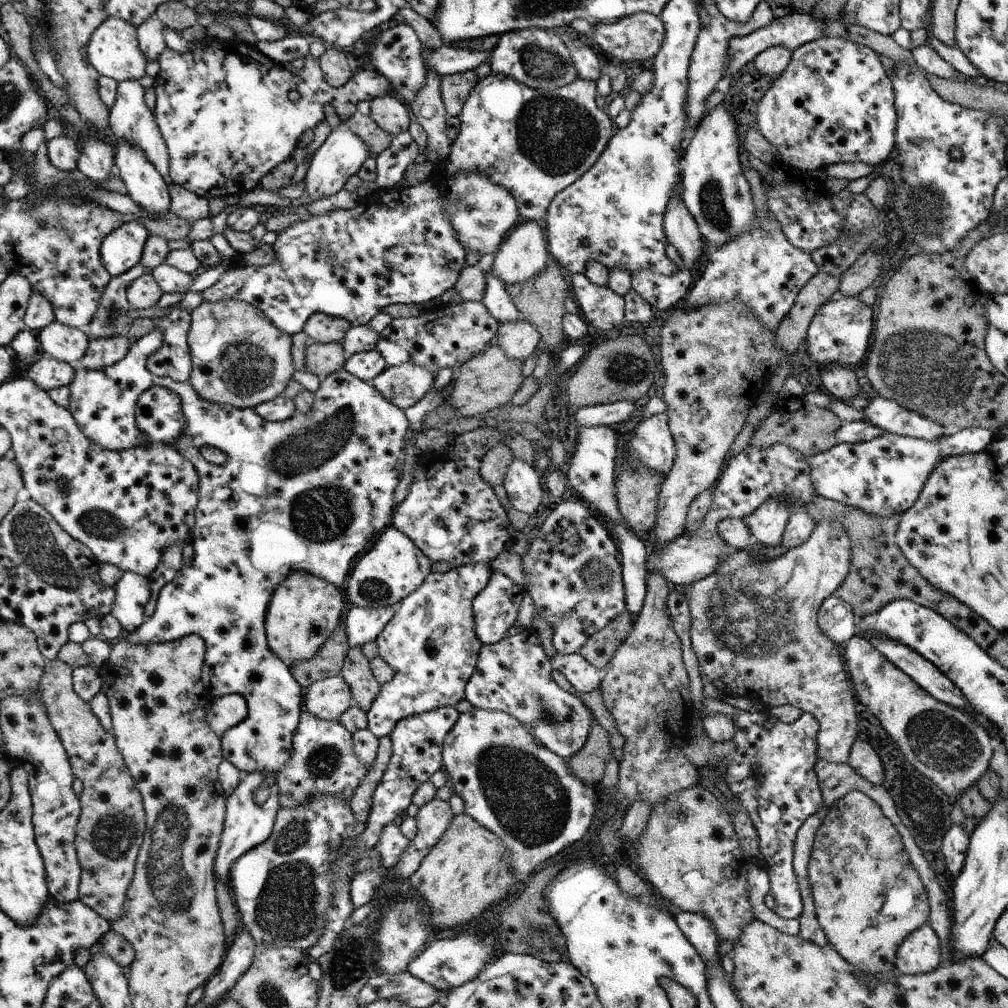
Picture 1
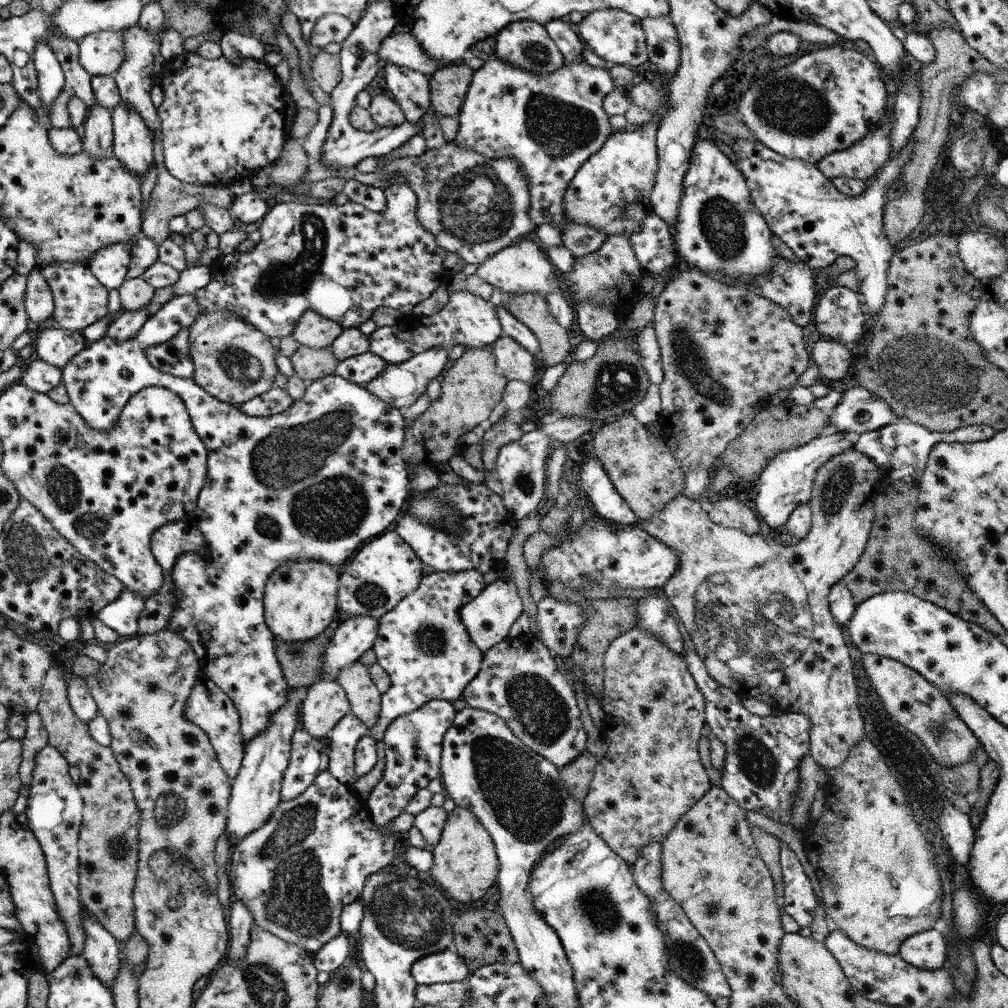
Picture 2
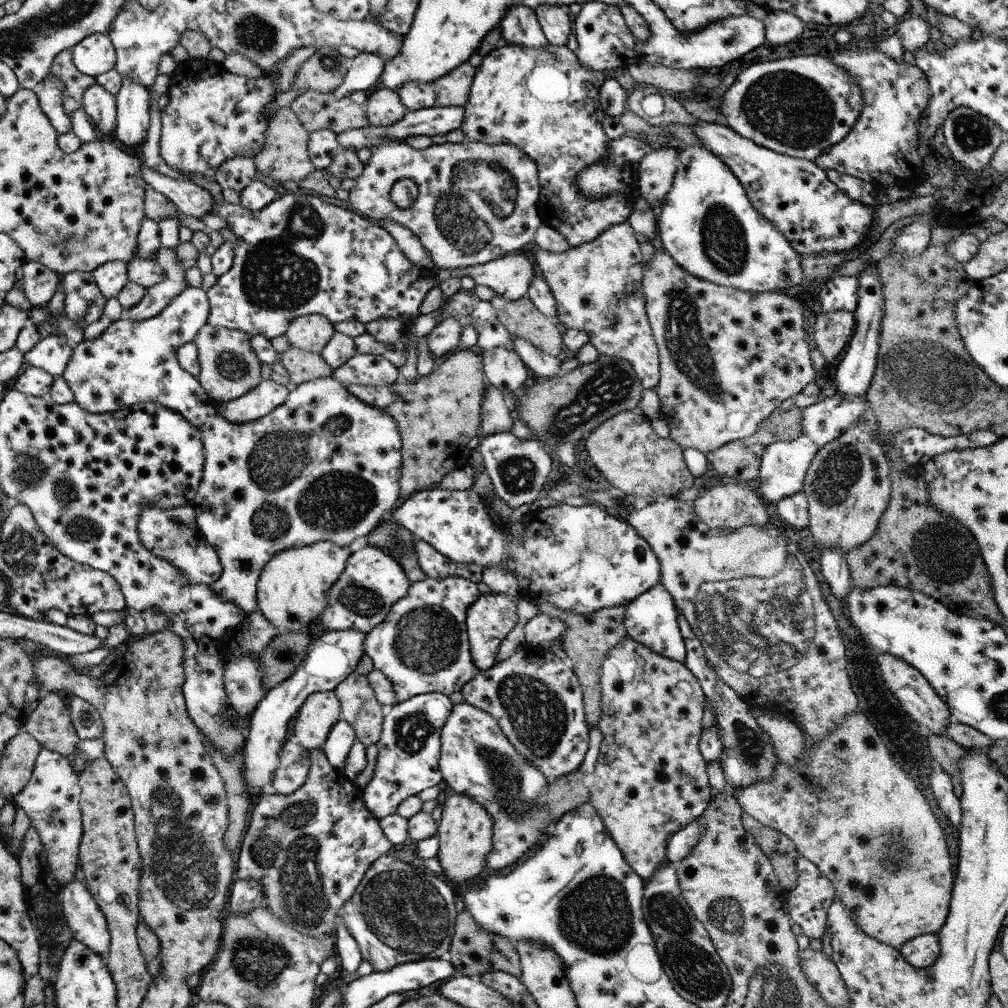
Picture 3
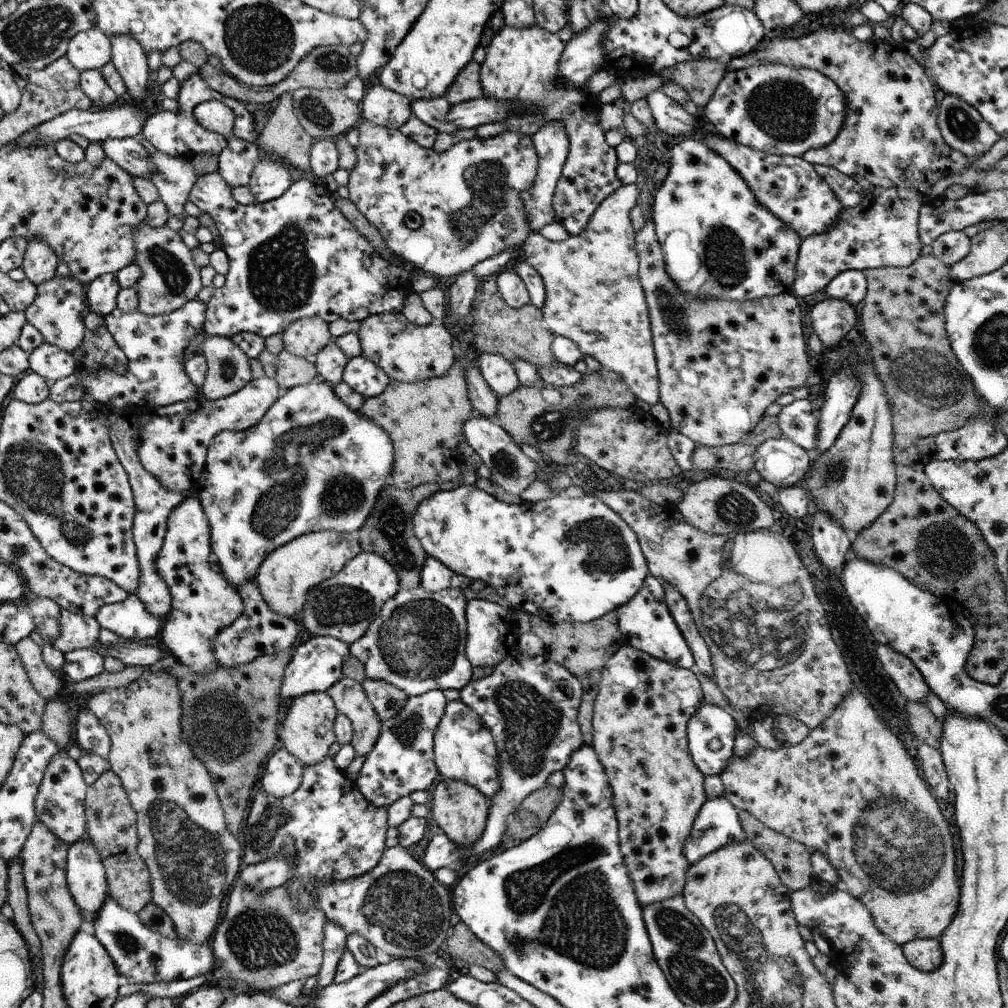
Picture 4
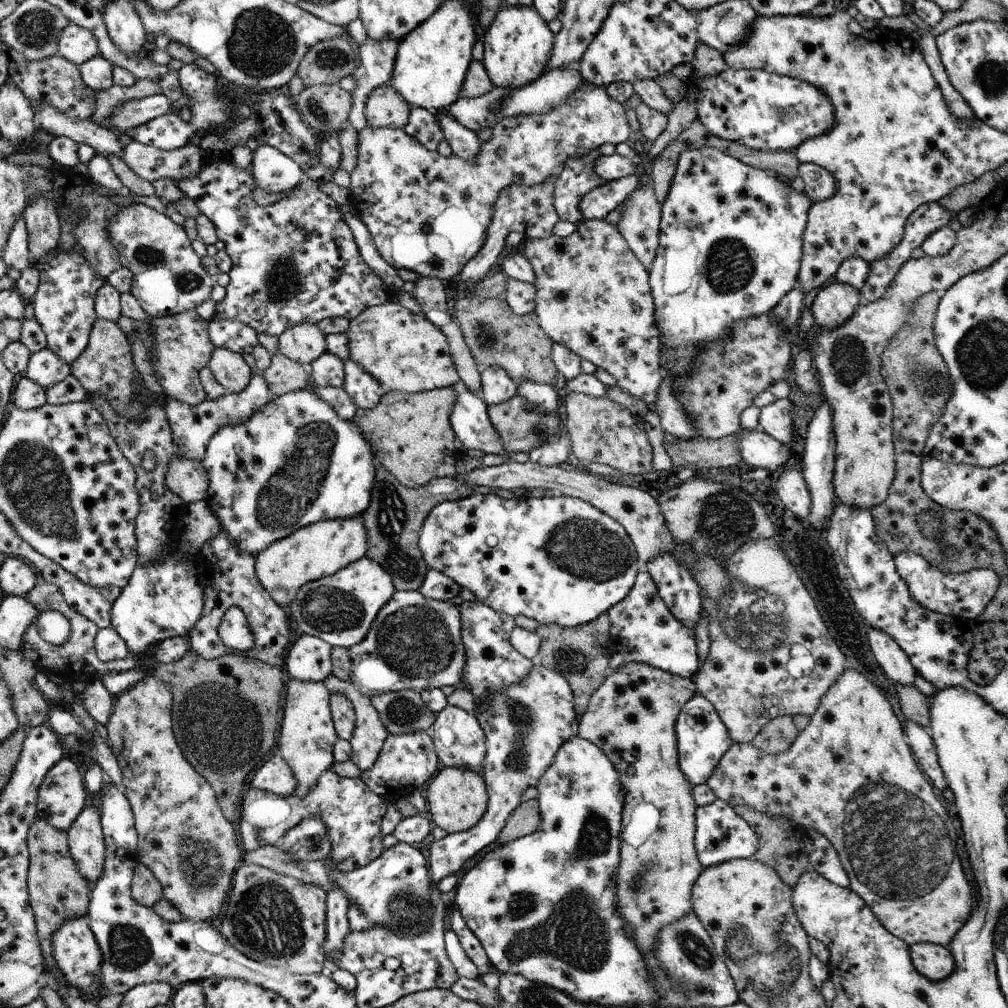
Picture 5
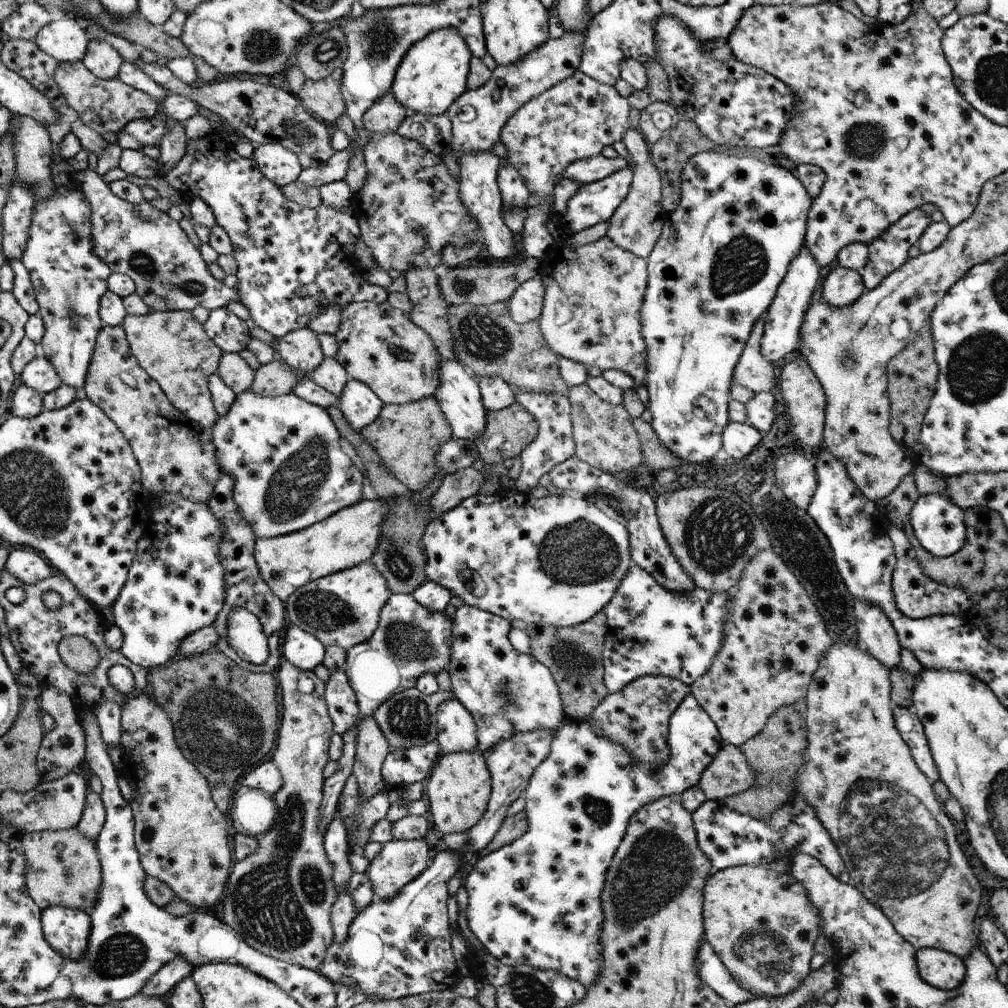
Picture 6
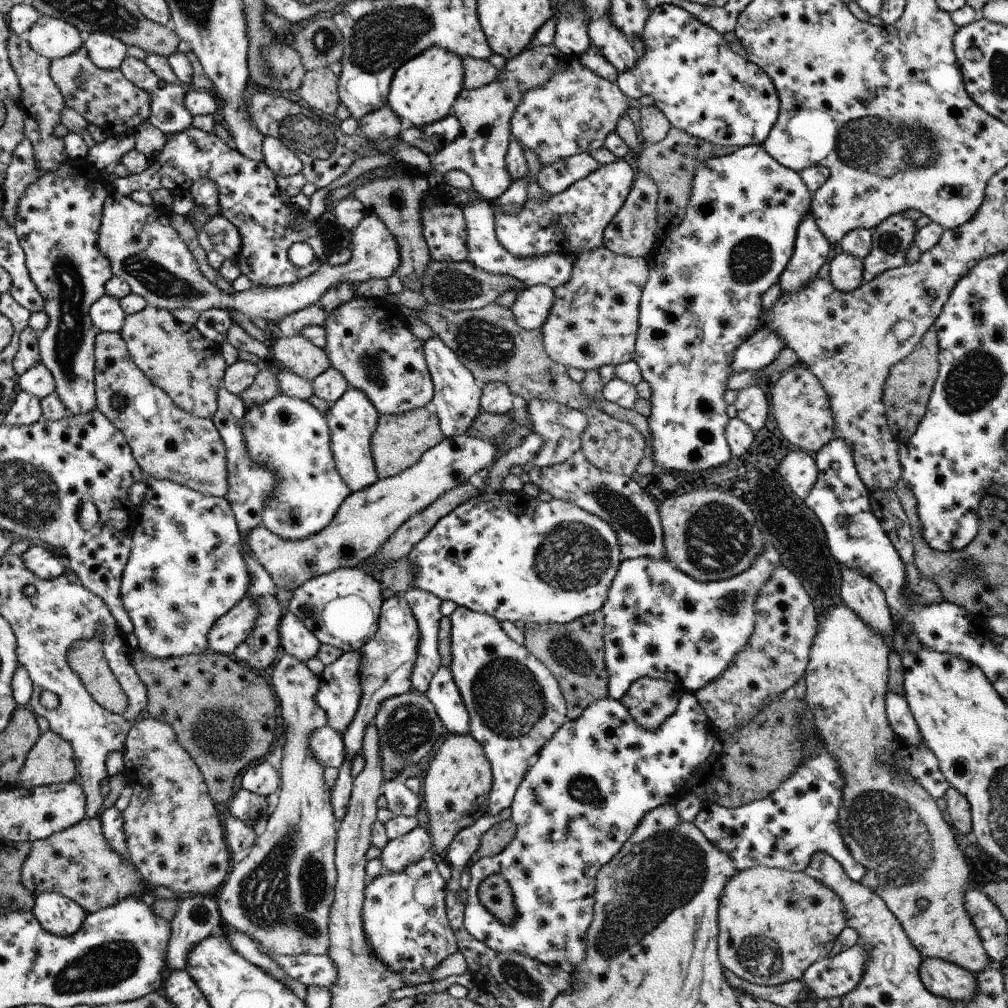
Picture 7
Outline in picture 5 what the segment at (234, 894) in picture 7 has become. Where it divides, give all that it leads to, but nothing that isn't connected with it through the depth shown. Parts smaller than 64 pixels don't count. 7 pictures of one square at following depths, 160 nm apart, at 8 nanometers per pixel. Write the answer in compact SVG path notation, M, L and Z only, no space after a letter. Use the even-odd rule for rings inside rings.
M289 678L285 695L284 719L277 751L296 774L296 790L291 796L304 798L312 792L324 772L335 762L335 745L339 741L331 710L331 692L322 682L302 682ZM256 864L240 866L236 870L235 882L224 920L218 930L220 934L238 948L242 954L257 962L280 967L294 974L320 974L326 966L324 942L327 941L327 891L316 884L302 882L291 875L284 875Z

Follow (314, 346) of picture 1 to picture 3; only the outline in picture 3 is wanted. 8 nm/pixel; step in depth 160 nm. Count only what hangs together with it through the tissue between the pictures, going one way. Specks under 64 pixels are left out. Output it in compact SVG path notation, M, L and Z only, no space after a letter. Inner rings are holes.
M290 347L281 354L281 364L286 368L290 382L295 385L320 378L333 377L334 371L321 354L312 354L306 350Z

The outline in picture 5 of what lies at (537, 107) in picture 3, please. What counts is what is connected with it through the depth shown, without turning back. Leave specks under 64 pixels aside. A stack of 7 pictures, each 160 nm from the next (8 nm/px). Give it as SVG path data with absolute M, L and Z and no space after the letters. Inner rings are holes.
M506 6L496 14L482 37L484 60L491 82L498 88L520 89L539 80L552 58L554 34L534 6ZM599 148L570 159L558 171L558 177L554 182L554 208L560 221L581 224L584 214L580 214L580 202L586 194L596 189L596 186L606 184L608 180L602 180L594 172L594 162L598 156L602 156Z

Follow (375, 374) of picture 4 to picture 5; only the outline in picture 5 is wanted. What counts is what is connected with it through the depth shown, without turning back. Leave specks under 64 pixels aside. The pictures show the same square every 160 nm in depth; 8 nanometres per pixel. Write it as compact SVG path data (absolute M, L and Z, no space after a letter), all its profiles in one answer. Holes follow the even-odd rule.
M346 359L344 364L343 388L350 396L350 400L356 404L356 408L362 408L362 410L376 408L378 402L383 398L383 386L380 386L380 382L372 374L368 374L360 364L356 364L354 360Z

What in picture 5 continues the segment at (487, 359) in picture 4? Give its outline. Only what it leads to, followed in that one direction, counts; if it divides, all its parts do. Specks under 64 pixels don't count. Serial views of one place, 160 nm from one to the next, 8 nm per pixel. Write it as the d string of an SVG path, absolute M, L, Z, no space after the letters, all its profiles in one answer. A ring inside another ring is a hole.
M500 367L481 369L481 396L489 406L510 400L517 394L517 384Z

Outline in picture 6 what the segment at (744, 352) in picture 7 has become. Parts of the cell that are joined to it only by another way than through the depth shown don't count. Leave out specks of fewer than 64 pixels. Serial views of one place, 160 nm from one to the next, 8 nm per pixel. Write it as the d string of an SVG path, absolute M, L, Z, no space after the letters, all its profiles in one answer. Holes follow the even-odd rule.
M804 246L788 267L784 280L778 287L772 304L765 313L765 323L761 338L761 353L769 363L784 358L786 354L798 350L800 331L804 322L806 311L811 303L812 292L820 278L820 266Z

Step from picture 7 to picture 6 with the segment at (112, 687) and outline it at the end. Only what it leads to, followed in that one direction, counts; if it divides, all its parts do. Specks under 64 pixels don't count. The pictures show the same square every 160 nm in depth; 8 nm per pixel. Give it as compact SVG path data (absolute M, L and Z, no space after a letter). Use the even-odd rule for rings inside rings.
M72 635L59 646L62 659L78 673L91 673L100 664L97 648L86 638Z

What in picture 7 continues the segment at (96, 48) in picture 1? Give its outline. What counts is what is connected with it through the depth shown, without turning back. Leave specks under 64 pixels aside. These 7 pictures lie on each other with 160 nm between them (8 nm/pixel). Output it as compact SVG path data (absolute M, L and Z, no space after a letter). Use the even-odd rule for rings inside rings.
M55 17L42 18L26 35L31 47L48 60L61 59L83 46L85 35L76 25Z

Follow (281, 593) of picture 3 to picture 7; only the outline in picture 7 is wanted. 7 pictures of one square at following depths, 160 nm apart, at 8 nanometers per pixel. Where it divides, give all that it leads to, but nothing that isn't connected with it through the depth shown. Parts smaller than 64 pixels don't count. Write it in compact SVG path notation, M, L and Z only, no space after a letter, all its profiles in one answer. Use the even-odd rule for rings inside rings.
M468 434L454 438L446 436L438 445L428 449L410 469L395 477L379 479L368 489L353 492L343 502L331 524L319 533L291 542L260 524L245 536L247 544L274 584L289 591L333 570L358 567L374 557L403 522L422 512L440 495L468 481L472 474L492 466L497 454L502 452L499 448L502 444L494 439L481 439Z

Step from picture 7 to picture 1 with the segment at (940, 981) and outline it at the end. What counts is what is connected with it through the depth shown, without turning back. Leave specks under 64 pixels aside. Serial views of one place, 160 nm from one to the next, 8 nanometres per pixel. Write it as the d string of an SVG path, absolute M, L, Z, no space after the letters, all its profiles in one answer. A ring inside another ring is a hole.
M926 924L913 930L898 947L895 970L903 975L928 973L942 965L941 956L940 939Z

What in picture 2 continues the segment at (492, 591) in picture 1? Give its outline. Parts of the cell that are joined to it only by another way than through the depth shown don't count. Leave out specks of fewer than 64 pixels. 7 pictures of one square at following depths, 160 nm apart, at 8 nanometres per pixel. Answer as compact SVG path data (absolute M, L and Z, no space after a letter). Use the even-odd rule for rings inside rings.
M501 577L492 584L488 584L483 593L478 594L462 608L461 618L472 642L482 654L486 654L492 646L506 640L510 626L516 622L522 610L524 610L522 600L518 596L518 588L514 586L513 580Z

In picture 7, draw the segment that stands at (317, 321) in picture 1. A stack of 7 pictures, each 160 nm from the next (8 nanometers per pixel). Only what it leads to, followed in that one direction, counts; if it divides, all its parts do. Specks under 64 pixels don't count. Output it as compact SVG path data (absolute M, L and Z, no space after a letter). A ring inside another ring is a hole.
M302 335L272 340L269 347L271 358L309 381L331 367L330 356L326 350Z

